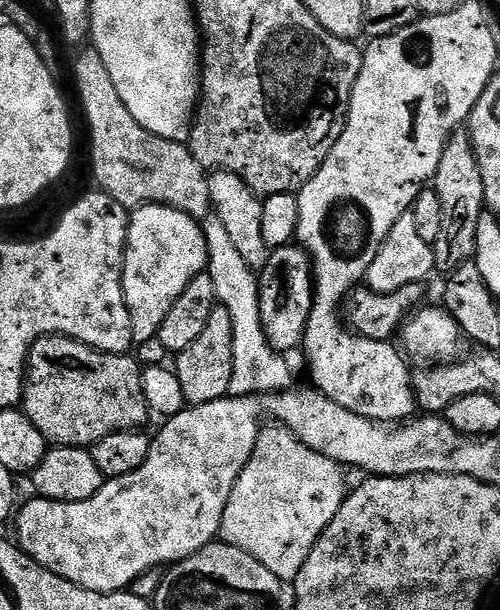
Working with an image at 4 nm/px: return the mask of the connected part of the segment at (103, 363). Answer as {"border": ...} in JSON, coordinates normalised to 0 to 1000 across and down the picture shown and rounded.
{"border":[[[90,548],[66,561],[48,590],[44,670],[68,702],[84,708],[90,726],[106,733],[176,734],[226,705],[280,702],[300,685],[292,649],[284,643],[282,611],[280,595],[256,580],[214,580],[210,574],[192,574],[124,548]]]}

